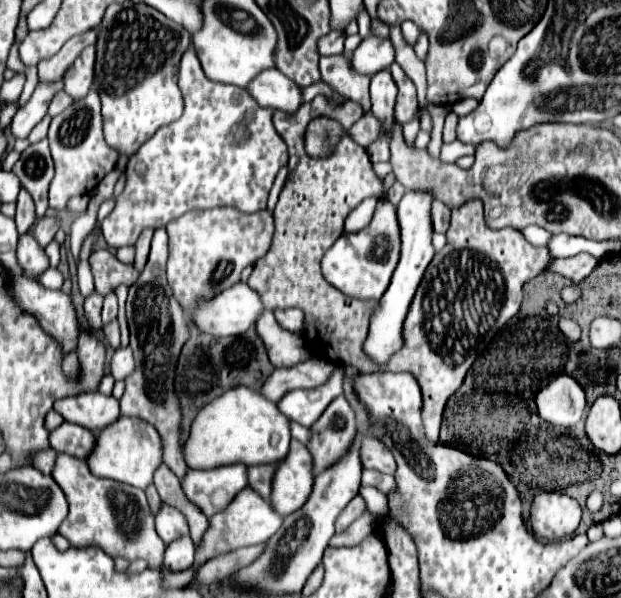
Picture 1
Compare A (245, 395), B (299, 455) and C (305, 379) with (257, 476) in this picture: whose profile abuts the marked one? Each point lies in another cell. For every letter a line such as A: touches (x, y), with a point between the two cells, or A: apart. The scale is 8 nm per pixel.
A: touches (262, 464)
B: touches (272, 481)
C: apart

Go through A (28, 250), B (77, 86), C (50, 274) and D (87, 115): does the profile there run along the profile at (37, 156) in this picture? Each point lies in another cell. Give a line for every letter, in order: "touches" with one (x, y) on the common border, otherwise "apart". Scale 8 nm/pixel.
A: apart
B: apart
C: apart
D: touches (48, 197)

